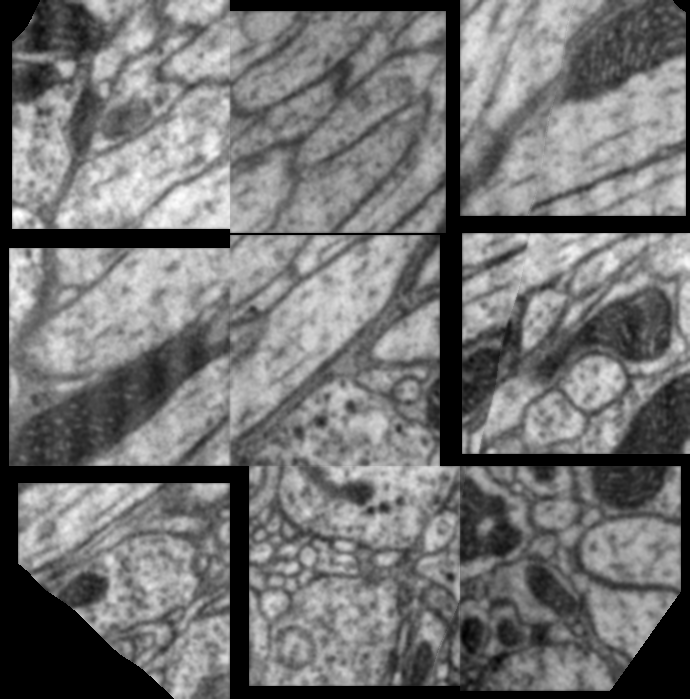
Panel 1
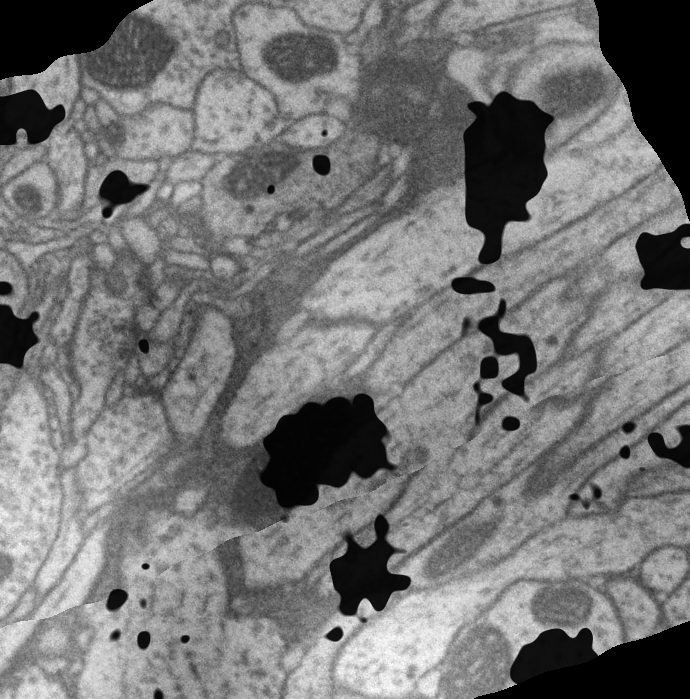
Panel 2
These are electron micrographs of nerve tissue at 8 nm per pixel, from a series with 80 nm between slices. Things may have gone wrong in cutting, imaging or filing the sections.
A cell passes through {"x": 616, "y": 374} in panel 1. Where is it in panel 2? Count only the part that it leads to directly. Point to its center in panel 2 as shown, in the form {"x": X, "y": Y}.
{"x": 231, "y": 115}

